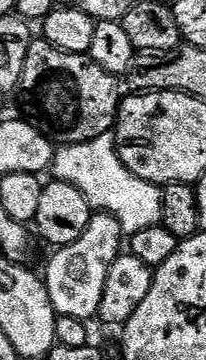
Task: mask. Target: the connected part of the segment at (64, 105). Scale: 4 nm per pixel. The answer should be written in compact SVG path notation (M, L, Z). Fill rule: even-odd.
M35 39L27 51L27 63L23 63L23 79L19 90L21 105L26 113L24 116L58 146L91 143L91 139L99 139L99 135L114 132L123 100L121 85L117 81L120 81L118 74L107 72L86 54L59 51L51 42Z

